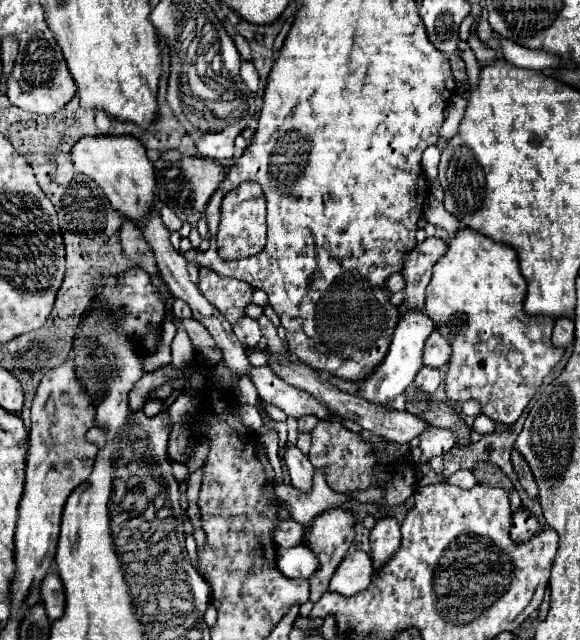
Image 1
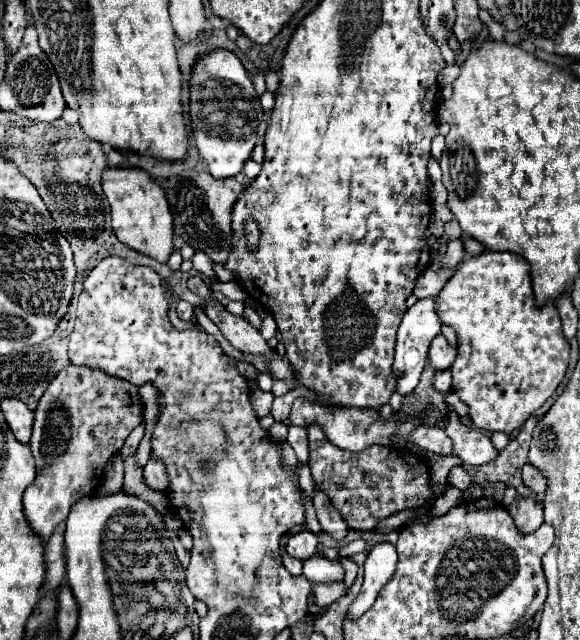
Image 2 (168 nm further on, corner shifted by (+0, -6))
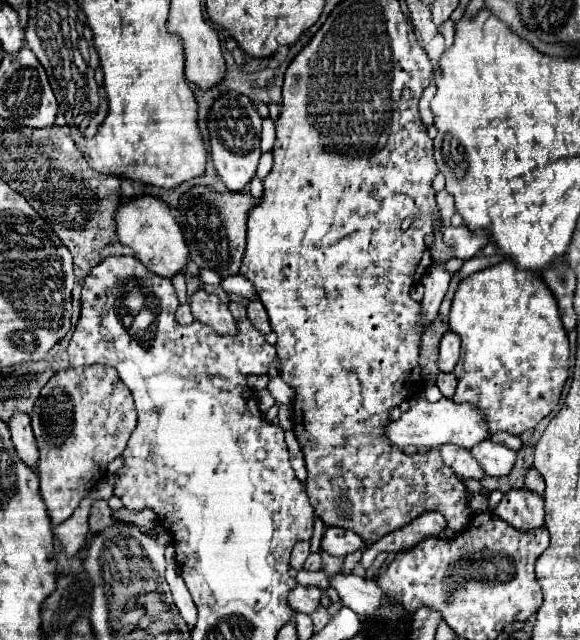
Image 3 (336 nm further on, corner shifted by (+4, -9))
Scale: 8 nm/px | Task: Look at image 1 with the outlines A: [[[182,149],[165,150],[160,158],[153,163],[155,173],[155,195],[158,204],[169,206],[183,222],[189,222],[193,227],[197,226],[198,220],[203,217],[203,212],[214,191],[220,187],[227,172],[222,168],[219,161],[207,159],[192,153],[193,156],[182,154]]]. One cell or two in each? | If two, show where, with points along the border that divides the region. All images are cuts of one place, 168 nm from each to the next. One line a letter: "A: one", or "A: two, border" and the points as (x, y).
A: one

